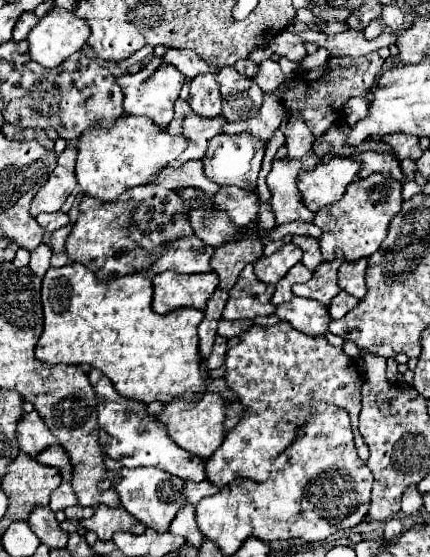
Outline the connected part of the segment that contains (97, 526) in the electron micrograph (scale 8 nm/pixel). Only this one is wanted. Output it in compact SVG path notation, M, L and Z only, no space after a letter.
M99 505L95 509L95 515L91 519L81 521L81 525L87 531L95 531L101 541L109 541L117 531L131 531L137 535L145 531L143 523L131 517L123 507L107 507L107 505Z

